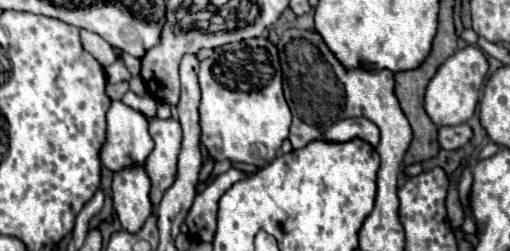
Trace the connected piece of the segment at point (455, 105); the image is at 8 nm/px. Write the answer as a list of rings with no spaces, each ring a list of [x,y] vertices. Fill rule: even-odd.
[[[466,46],[452,54],[436,72],[436,76],[430,80],[426,88],[426,98],[424,98],[424,108],[430,120],[436,126],[458,126],[464,124],[472,118],[476,104],[482,94],[482,84],[488,74],[488,60],[486,54],[478,46]]]

